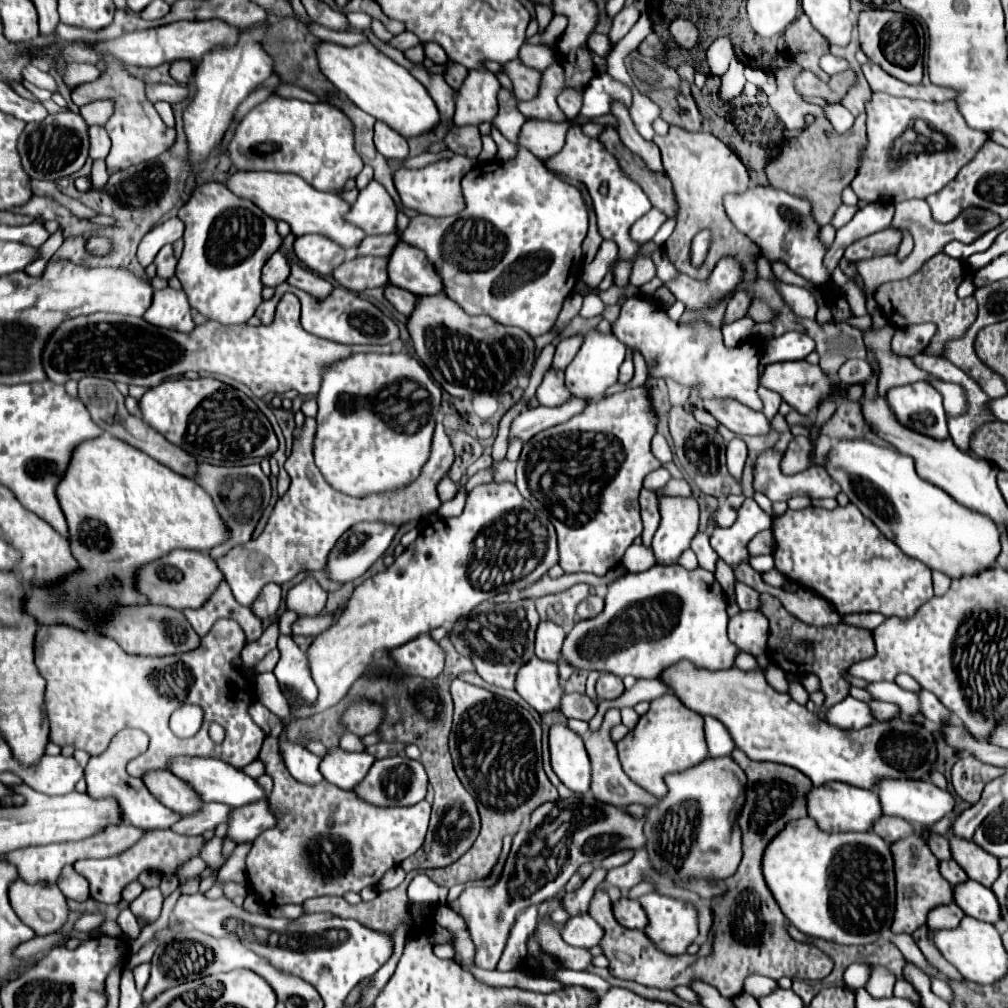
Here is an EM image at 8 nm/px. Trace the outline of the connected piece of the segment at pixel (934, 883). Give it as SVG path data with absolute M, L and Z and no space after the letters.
M909 834L899 842L891 844L891 854L895 854L895 888L897 888L897 904L895 904L895 922L891 926L893 932L913 934L927 920L927 912L935 906L953 902L953 886L939 874L939 860L931 854L929 846L921 836Z

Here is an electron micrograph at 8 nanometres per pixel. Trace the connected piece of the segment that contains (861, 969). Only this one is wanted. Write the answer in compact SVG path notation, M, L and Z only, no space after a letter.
M851 964L845 974L843 974L843 980L845 980L845 986L851 988L851 990L859 990L867 984L869 980L869 966L863 966L863 964Z

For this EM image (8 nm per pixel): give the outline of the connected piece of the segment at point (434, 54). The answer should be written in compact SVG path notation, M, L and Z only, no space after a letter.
M435 42L423 44L423 52L425 52L425 56L427 56L429 60L433 60L435 64L445 64L445 62L447 62L445 50Z

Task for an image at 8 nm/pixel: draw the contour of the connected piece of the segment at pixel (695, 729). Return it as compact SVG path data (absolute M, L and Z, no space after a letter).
M671 692L655 698L645 716L639 718L635 730L631 730L621 742L617 742L619 760L623 772L649 794L663 798L667 786L663 782L665 774L687 770L707 758L707 744L703 736L703 718L689 708L685 708Z

